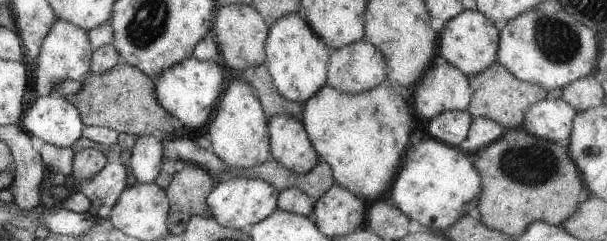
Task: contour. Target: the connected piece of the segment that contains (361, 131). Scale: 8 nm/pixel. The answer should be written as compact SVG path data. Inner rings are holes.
M386 81L381 86L361 94L340 93L330 86L324 86L312 99L303 104L301 117L306 135L318 154L319 161L326 162L333 173L336 184L350 190L366 205L386 199L403 159L414 143L412 137L412 111L406 89L398 89Z

